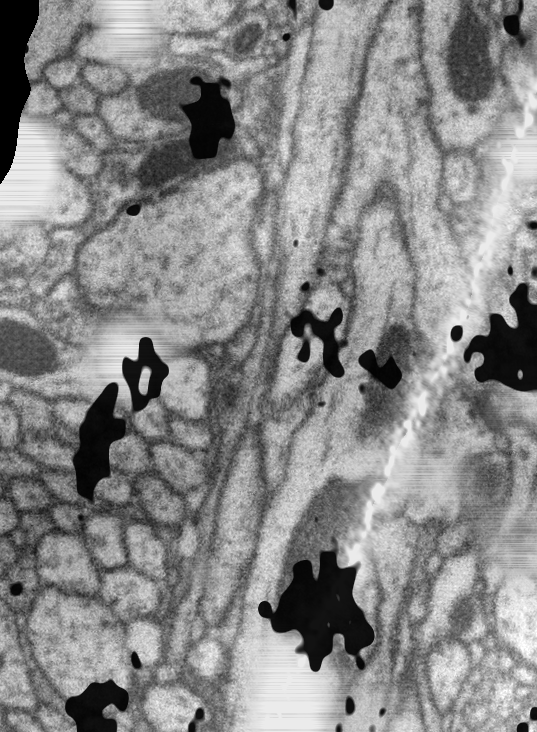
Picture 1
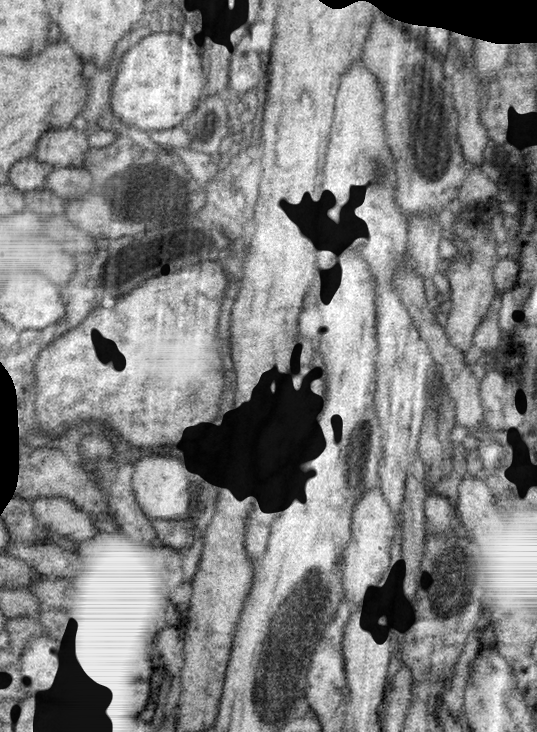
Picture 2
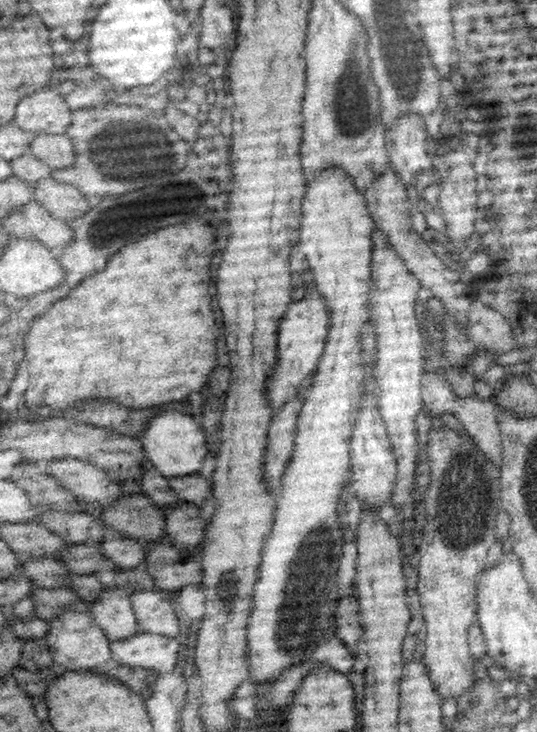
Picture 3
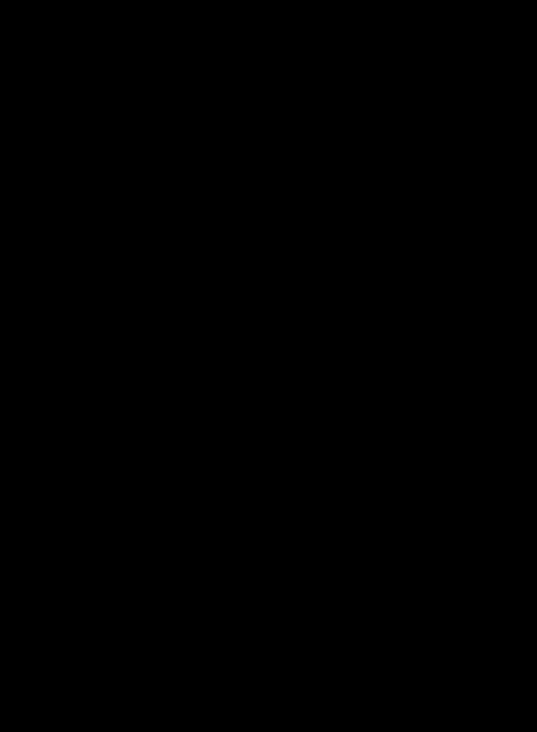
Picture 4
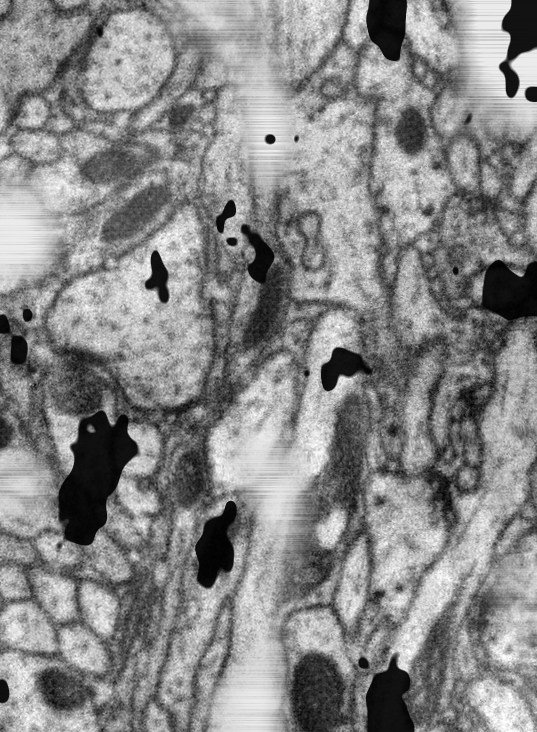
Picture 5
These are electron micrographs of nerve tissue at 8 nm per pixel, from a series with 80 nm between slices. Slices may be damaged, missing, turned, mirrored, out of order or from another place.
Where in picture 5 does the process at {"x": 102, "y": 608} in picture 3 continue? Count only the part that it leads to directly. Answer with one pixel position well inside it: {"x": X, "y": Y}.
{"x": 58, "y": 593}

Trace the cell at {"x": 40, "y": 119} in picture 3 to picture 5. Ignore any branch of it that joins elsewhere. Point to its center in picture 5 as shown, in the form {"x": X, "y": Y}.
{"x": 35, "y": 112}

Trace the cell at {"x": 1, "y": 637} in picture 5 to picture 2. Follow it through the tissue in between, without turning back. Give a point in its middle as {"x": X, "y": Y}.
{"x": 49, "y": 673}

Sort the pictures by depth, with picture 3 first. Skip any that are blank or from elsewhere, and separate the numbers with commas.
3, 2, 1, 5

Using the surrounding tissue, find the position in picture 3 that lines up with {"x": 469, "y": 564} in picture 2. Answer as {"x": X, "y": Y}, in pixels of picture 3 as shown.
{"x": 479, "y": 489}

